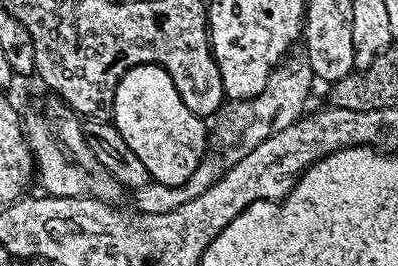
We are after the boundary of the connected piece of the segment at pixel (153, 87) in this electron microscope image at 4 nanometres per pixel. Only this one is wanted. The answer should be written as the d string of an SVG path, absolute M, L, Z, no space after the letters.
M139 64L131 68L119 80L119 84L113 89L113 127L127 140L127 148L139 156L139 160L145 159L145 146L153 146L157 150L157 138L165 142L161 150L165 150L165 162L169 162L169 154L175 155L178 160L185 158L185 138L193 134L193 126L201 126L202 118L195 116L179 92L175 92L175 80L161 66L155 64Z

